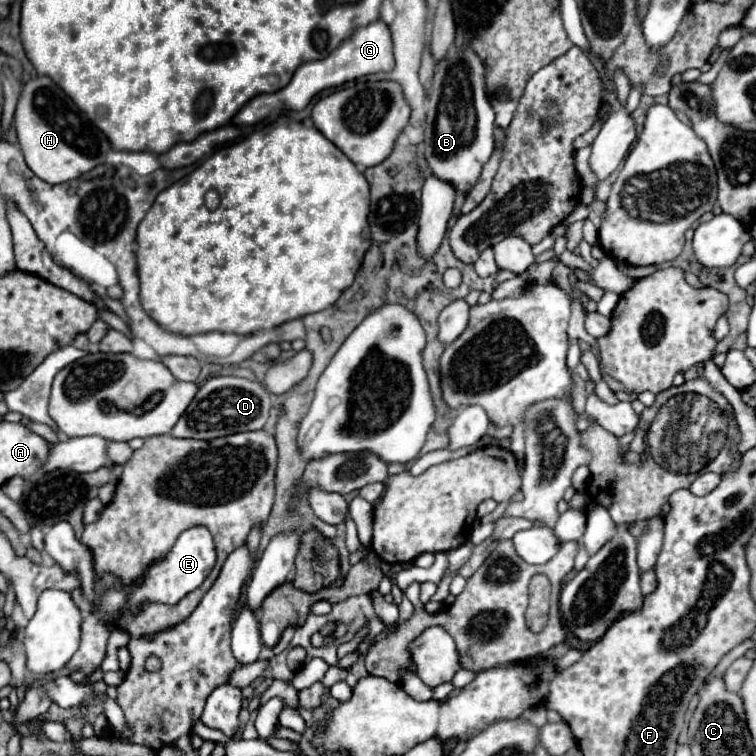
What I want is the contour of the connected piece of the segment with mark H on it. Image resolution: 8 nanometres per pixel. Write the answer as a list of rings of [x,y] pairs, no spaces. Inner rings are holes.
[[[36,77],[22,87],[14,119],[26,165],[36,177],[52,185],[72,181],[92,171],[96,165],[102,165],[112,151],[108,137],[78,111],[72,99],[50,77]]]

